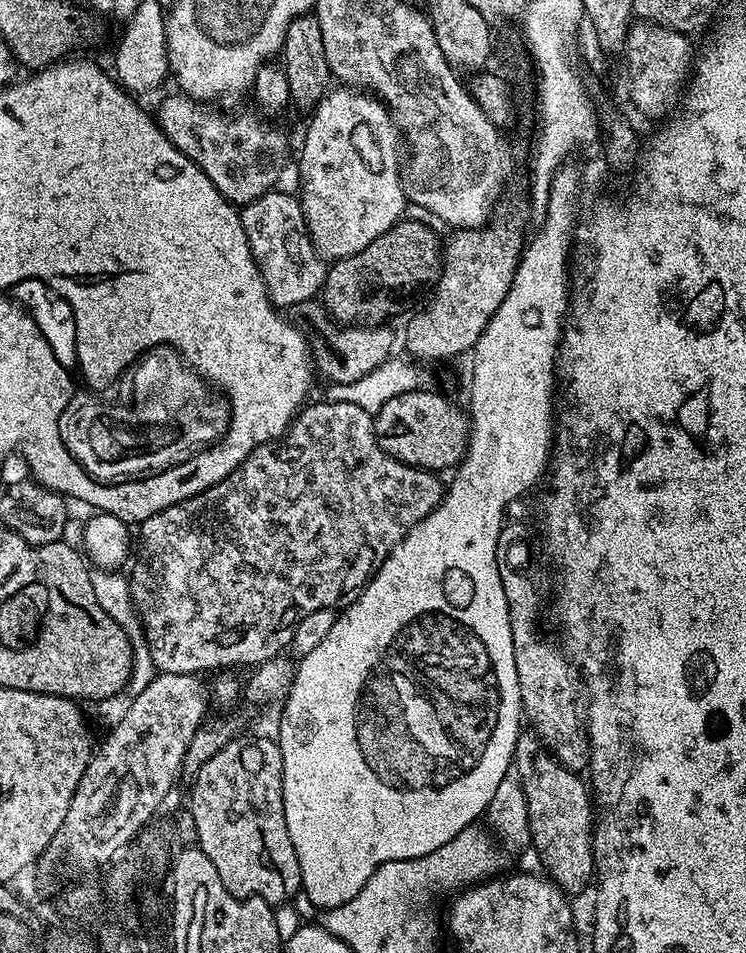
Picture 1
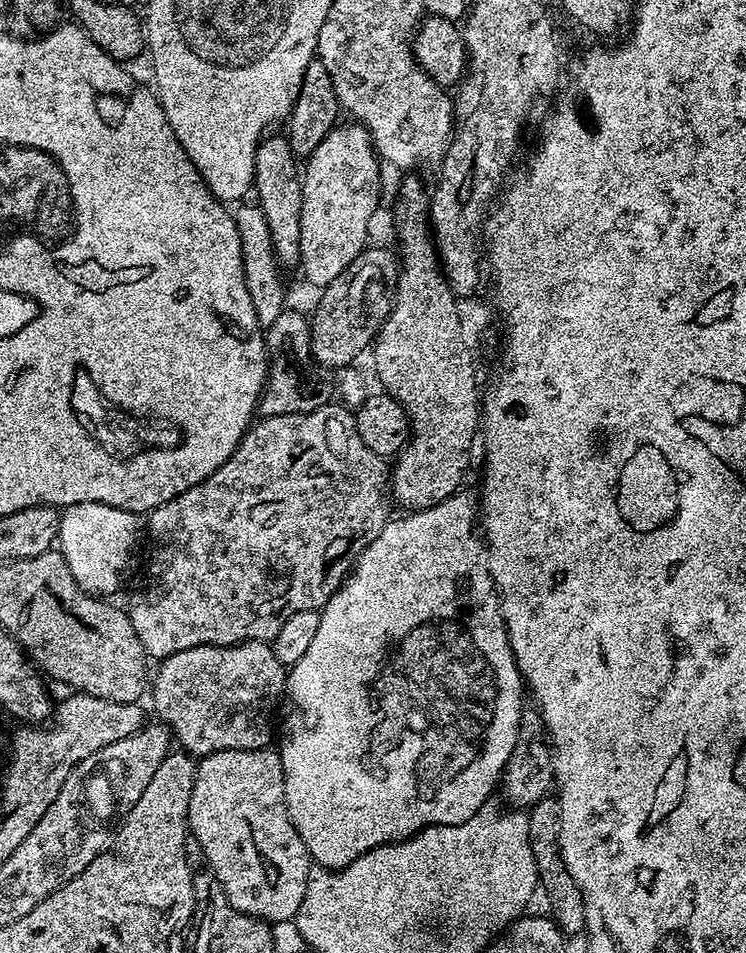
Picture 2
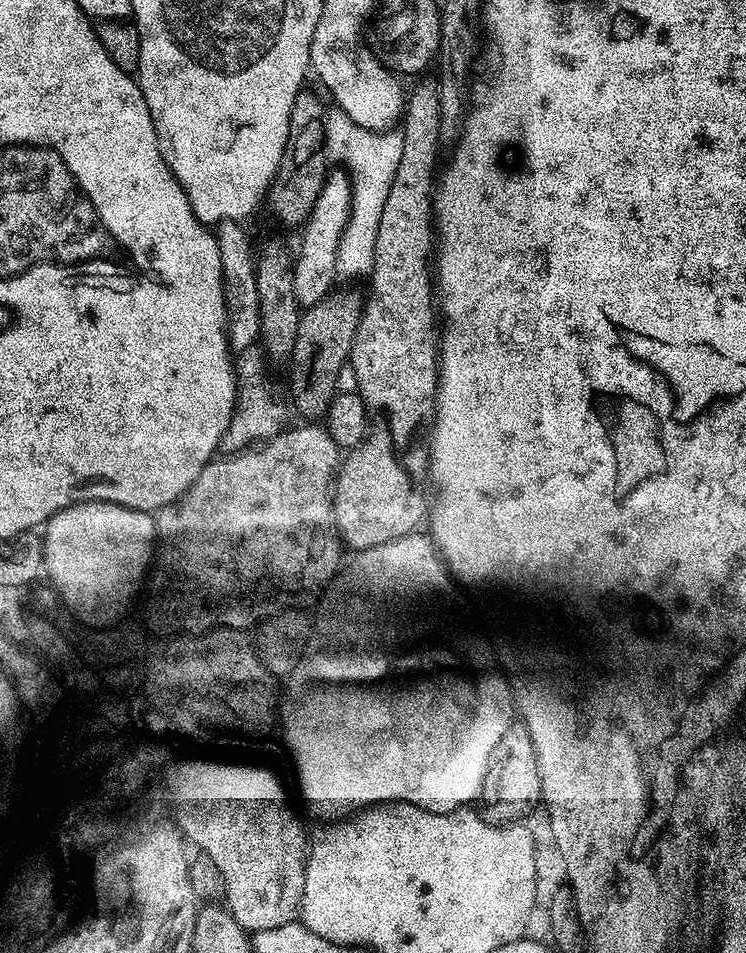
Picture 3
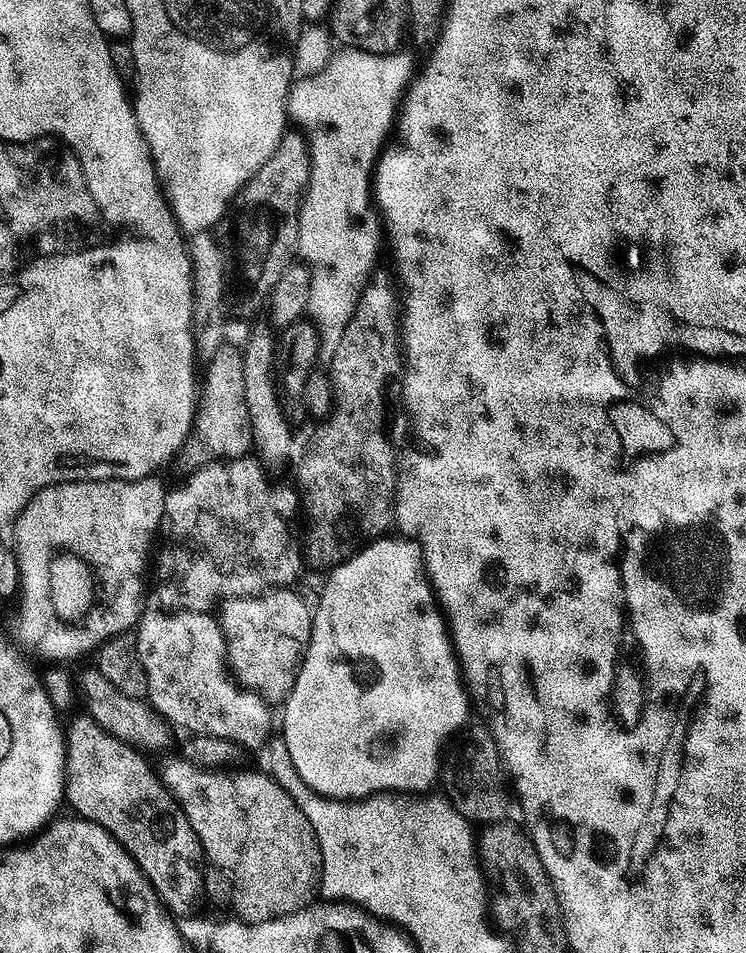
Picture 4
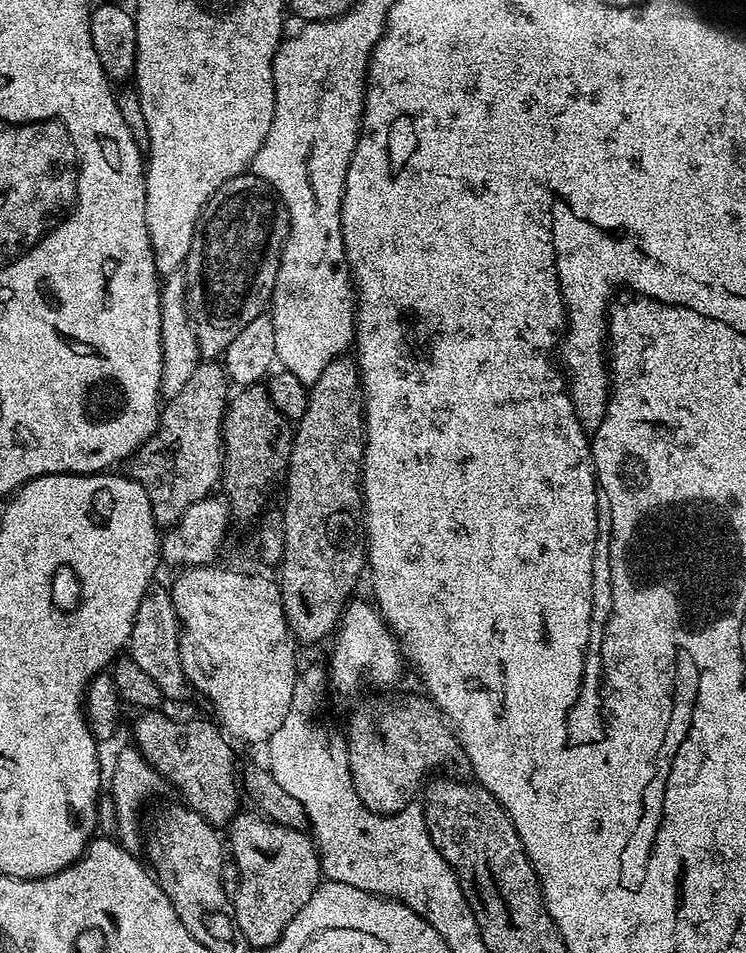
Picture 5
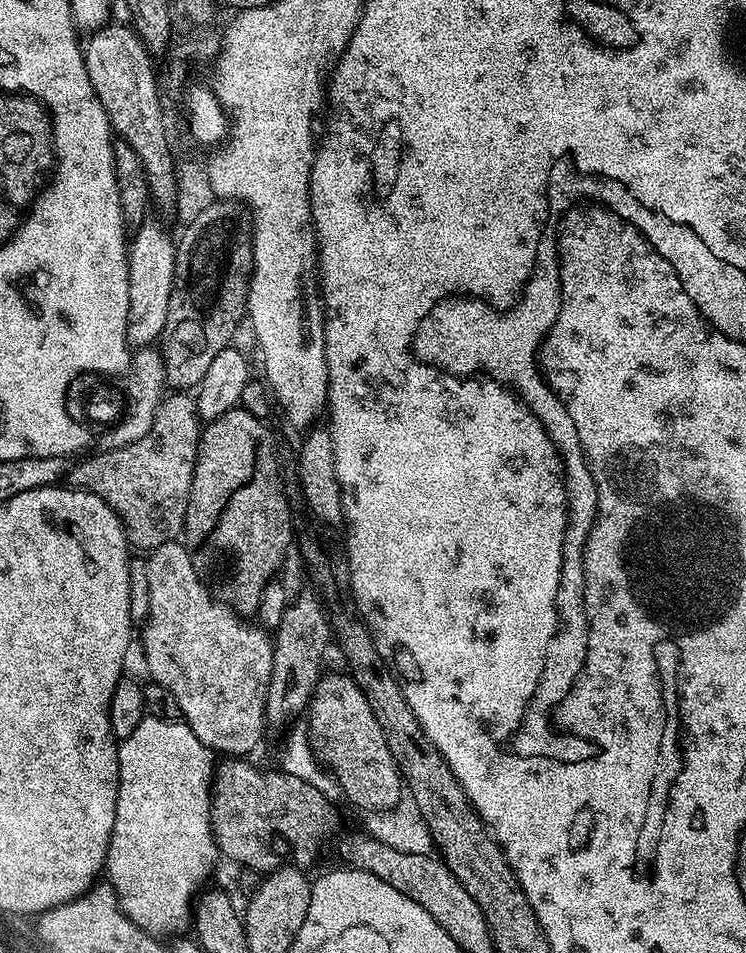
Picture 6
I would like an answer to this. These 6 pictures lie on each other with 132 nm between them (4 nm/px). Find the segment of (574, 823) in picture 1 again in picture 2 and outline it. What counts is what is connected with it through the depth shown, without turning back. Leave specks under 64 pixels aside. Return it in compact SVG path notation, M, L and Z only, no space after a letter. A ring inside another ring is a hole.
M545 798L532 805L527 813L530 826L530 846L534 850L534 862L538 866L539 887L542 896L548 899L547 911L551 920L560 927L561 932L567 937L585 931L586 906L582 900L582 890L578 890L576 876L566 870L566 860L560 853L560 805L555 799Z

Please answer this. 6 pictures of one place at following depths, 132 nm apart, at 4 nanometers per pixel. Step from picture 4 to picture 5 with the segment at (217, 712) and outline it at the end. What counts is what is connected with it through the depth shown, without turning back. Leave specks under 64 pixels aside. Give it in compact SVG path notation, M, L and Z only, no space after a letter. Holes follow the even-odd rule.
M150 586L144 591L142 602L138 606L138 614L134 618L132 633L126 645L127 655L154 682L158 682L161 693L172 700L180 700L190 692L188 680L184 677L180 661L180 620L176 617L171 591L167 587Z

